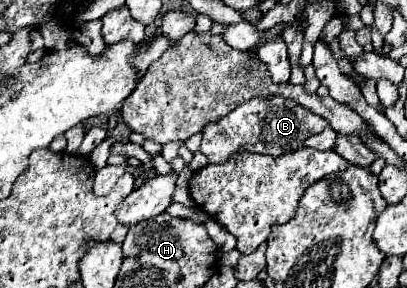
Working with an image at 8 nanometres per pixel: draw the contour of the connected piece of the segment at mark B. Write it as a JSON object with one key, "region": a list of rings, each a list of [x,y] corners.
{"region":[[[283,96],[253,98],[247,104],[241,104],[239,108],[229,112],[229,116],[223,116],[221,120],[215,120],[213,124],[207,124],[203,128],[201,152],[207,156],[209,164],[223,164],[233,152],[239,152],[239,150],[283,156],[303,148],[303,142],[309,136],[319,134],[327,126],[329,126],[327,120],[309,112],[305,106],[289,98],[283,98]]]}

